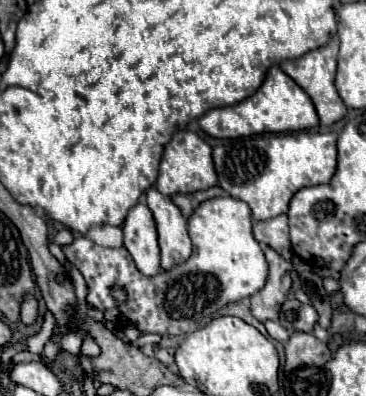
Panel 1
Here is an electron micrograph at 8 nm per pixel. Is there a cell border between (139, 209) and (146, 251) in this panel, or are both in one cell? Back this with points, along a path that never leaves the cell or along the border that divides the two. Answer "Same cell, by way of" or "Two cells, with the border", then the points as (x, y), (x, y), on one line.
Same cell, by way of (140, 243)

